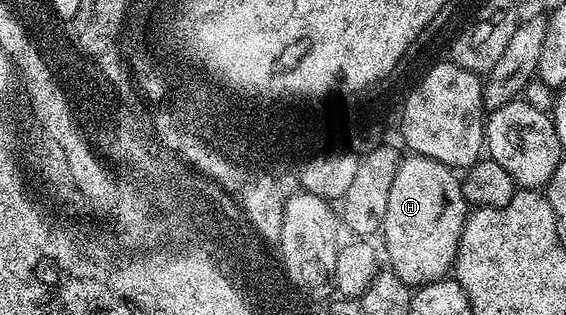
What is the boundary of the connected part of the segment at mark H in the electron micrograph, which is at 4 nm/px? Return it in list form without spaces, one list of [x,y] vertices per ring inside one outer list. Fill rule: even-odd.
[[[403,156],[398,162],[396,179],[392,179],[392,191],[388,191],[388,211],[380,230],[389,268],[411,287],[425,282],[438,267],[453,270],[467,216],[462,182],[447,162],[437,157]]]

